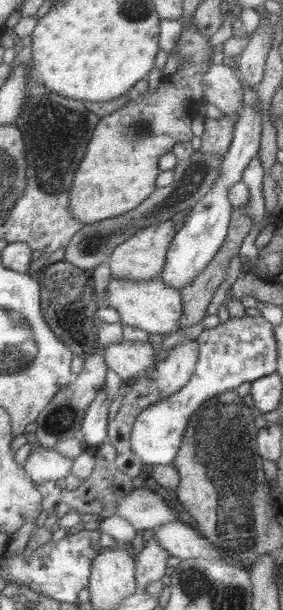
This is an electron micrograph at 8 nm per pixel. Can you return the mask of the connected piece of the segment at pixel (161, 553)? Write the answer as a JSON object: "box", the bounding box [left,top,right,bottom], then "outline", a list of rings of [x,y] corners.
{"box":[138,536,173,591],"outline":[[[153,536],[138,555],[138,580],[140,590],[146,591],[157,580],[163,580],[169,570],[169,560],[173,554],[169,553],[160,543],[157,536]]]}

